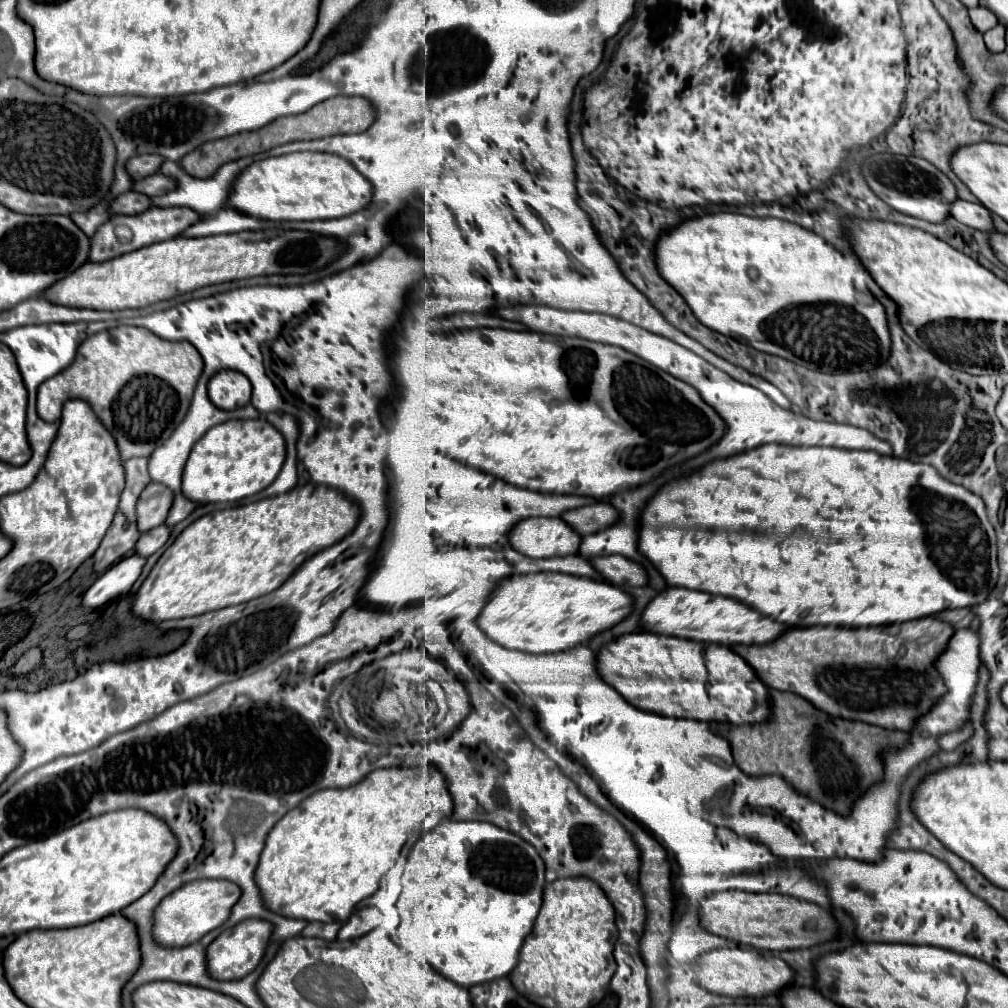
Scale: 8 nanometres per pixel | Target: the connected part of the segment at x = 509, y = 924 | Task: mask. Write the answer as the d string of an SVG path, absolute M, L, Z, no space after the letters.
M447 818L435 830L423 834L419 838L419 842L413 846L411 856L407 860L407 866L405 866L405 872L403 872L403 878L401 878L401 886L403 886L403 892L397 900L397 908L399 908L399 916L401 916L401 924L399 924L399 930L397 930L399 932L399 942L409 944L409 948L417 950L423 958L427 958L427 962L439 974L443 974L445 978L453 980L455 984L467 988L467 986L473 986L473 984L479 984L479 982L489 982L489 980L507 976L517 966L519 950L521 950L527 934L533 930L535 918L537 918L537 914L541 910L541 904L543 904L545 862L529 842L525 842L521 836L517 836L513 832L507 832L507 830L495 826L495 824L489 824L489 822L457 822L457 820Z

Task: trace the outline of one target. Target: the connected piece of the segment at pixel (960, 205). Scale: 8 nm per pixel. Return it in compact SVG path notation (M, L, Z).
M957 200L951 208L951 216L955 220L959 220L961 224L969 226L969 228L975 228L975 230L981 230L981 232L993 232L991 212L981 204Z

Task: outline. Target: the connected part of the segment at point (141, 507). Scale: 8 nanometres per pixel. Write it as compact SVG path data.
M147 484L137 502L137 526L141 532L165 522L173 504L173 492L161 484Z

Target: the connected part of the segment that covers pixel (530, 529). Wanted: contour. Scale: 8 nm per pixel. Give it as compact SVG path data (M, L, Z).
M527 518L509 532L509 542L529 558L553 558L577 554L581 536L561 518Z

